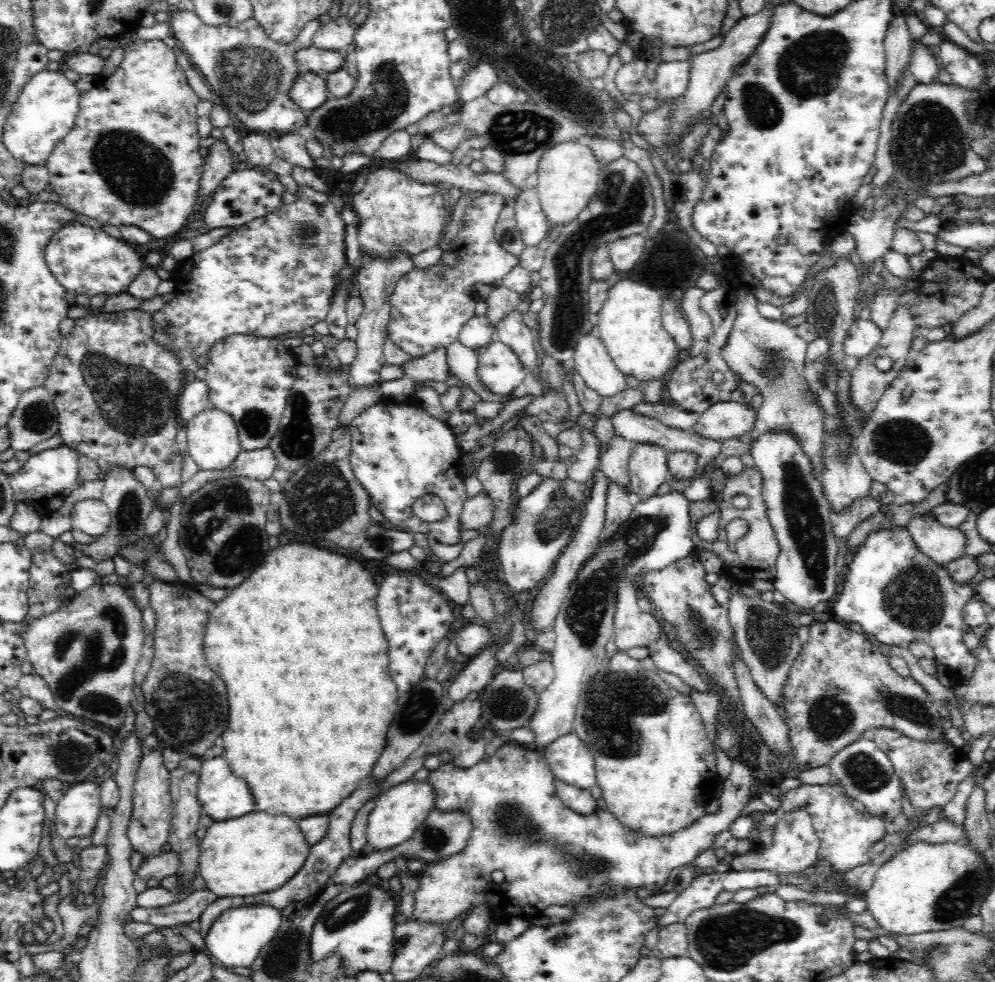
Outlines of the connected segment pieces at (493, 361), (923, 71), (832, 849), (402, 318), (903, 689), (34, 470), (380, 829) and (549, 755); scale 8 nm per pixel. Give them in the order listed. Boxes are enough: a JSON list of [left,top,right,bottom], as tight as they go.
[[475,341,528,394],[909,34,940,84],[758,777,887,872],[387,193,519,358],[770,616,944,776],[6,444,84,517],[365,779,434,851],[541,730,596,789]]

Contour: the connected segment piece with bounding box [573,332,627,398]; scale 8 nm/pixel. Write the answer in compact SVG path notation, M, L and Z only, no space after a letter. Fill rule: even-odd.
M595 332L578 338L573 361L575 370L600 398L614 396L627 387L624 375L613 363L612 357Z

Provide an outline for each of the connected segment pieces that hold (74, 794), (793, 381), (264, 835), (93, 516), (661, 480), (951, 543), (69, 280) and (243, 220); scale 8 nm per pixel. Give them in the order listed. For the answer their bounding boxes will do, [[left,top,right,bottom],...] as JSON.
[[54,779,102,839],[721,291,825,478],[199,811,311,898],[71,499,111,537],[628,443,670,501],[907,512,965,565],[44,222,147,298],[204,169,284,229]]

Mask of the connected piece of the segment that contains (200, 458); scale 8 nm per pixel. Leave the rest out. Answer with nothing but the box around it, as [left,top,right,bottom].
[184,407,242,471]

